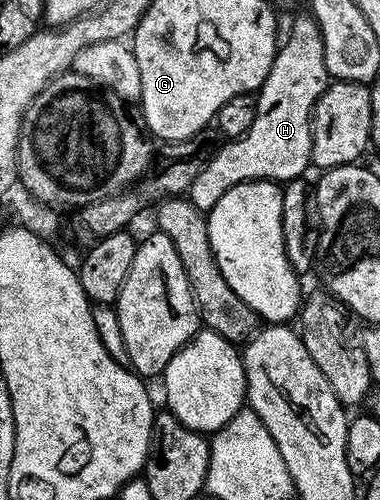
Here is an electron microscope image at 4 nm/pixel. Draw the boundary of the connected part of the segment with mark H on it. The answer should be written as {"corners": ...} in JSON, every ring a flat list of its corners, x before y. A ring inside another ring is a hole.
{"corners":[[315,19,294,20,288,40,279,44,274,65,270,65,270,73,255,96,257,111,253,124,244,135,229,138,217,146,186,192,192,204,207,213,239,183,266,179,283,185,289,179,301,178,312,162,312,110,329,82,326,57,322,53,322,33]]}

